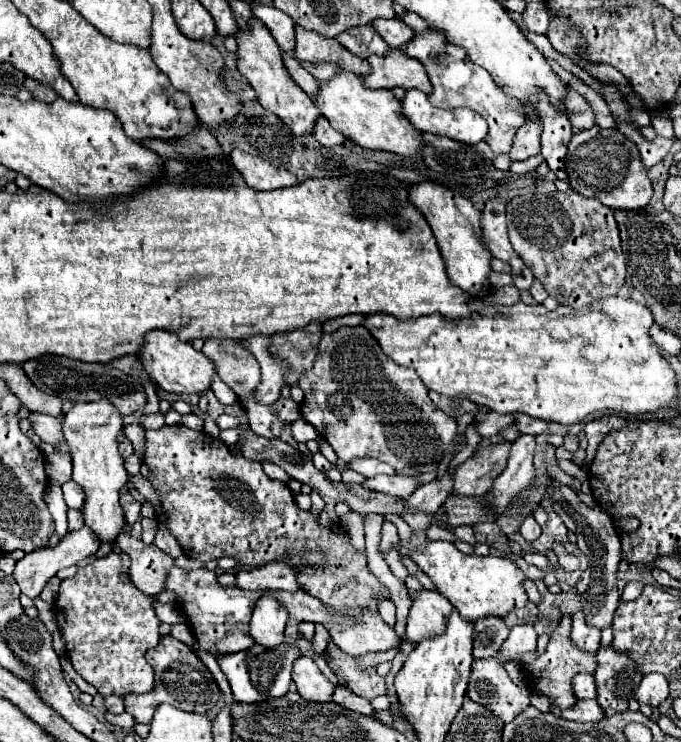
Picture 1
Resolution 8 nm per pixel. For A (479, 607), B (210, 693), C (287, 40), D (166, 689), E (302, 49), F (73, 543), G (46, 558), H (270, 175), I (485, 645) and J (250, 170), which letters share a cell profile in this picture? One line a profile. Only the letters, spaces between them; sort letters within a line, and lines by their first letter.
A
B D
C
E
F G
H J
I

